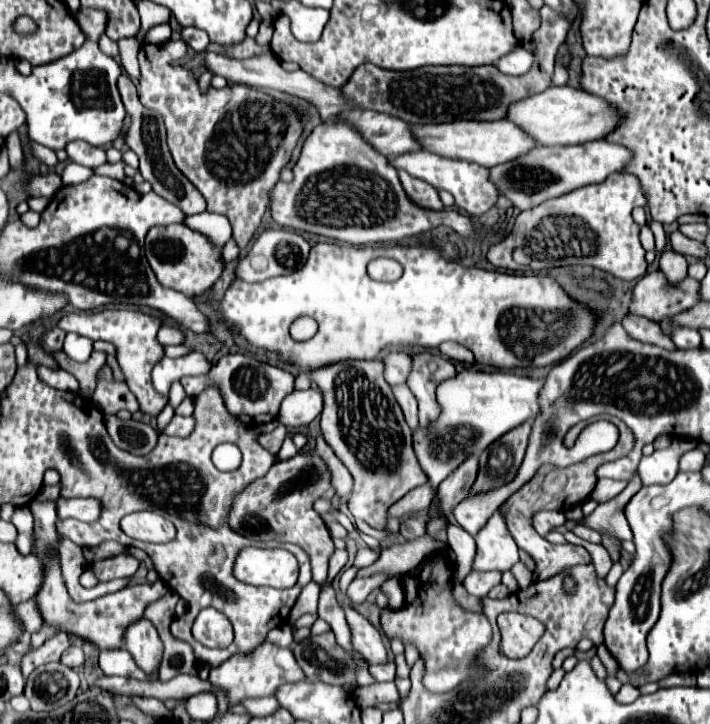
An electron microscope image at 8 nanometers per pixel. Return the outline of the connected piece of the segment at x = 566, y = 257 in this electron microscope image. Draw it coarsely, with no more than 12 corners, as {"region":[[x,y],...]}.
{"region":[[613,173],[521,211],[495,267],[591,265],[625,281],[647,261]]}

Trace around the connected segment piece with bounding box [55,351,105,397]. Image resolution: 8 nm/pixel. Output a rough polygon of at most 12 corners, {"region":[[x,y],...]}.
{"region":[[93,351],[85,363],[55,353],[61,369],[77,377],[79,391],[95,391],[97,371],[105,363],[103,351]]}

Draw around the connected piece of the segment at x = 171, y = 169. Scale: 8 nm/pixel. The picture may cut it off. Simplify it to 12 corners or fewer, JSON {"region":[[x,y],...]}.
{"region":[[135,83],[117,87],[131,117],[125,143],[153,191],[185,215],[205,199],[171,159],[161,117],[141,105]]}

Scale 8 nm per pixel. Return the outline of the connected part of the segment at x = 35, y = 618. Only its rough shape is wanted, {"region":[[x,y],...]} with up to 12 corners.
{"region":[[33,599],[13,607],[23,623],[23,633],[35,633],[43,625]]}

